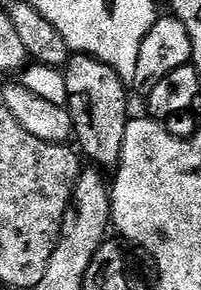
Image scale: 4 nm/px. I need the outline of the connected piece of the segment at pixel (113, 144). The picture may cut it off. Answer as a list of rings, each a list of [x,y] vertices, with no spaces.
[[[73,53],[63,72],[69,100],[67,108],[73,120],[73,137],[78,141],[80,156],[102,170],[116,170],[121,163],[123,139],[131,120],[127,82],[107,67],[107,63],[85,53]]]

